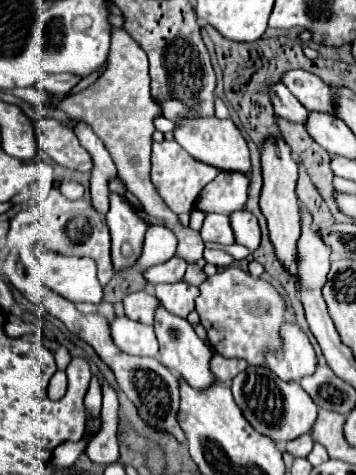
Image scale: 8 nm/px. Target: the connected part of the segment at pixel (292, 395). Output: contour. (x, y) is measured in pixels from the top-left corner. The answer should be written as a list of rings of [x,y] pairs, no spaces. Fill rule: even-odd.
[[[248,366],[244,372],[240,372],[240,376],[232,380],[232,394],[244,418],[254,426],[254,430],[272,438],[274,442],[288,442],[300,434],[308,434],[318,416],[318,406],[300,388],[298,382],[284,384],[284,380],[280,380],[266,366]]]

